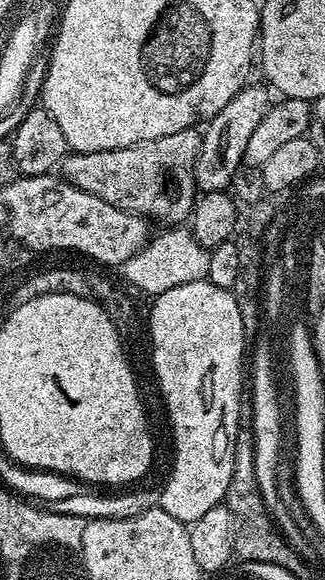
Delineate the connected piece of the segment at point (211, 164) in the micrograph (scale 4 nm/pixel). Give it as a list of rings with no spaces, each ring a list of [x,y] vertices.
[[[244,85],[241,91],[237,91],[237,95],[233,95],[233,99],[229,99],[229,103],[225,103],[225,107],[221,107],[221,111],[217,111],[217,115],[206,122],[201,133],[203,146],[199,148],[199,160],[195,162],[196,190],[208,193],[218,189],[226,190],[230,186],[235,172],[243,165],[245,147],[248,146],[253,131],[260,126],[261,119],[265,119],[273,104],[268,86],[263,85]]]

